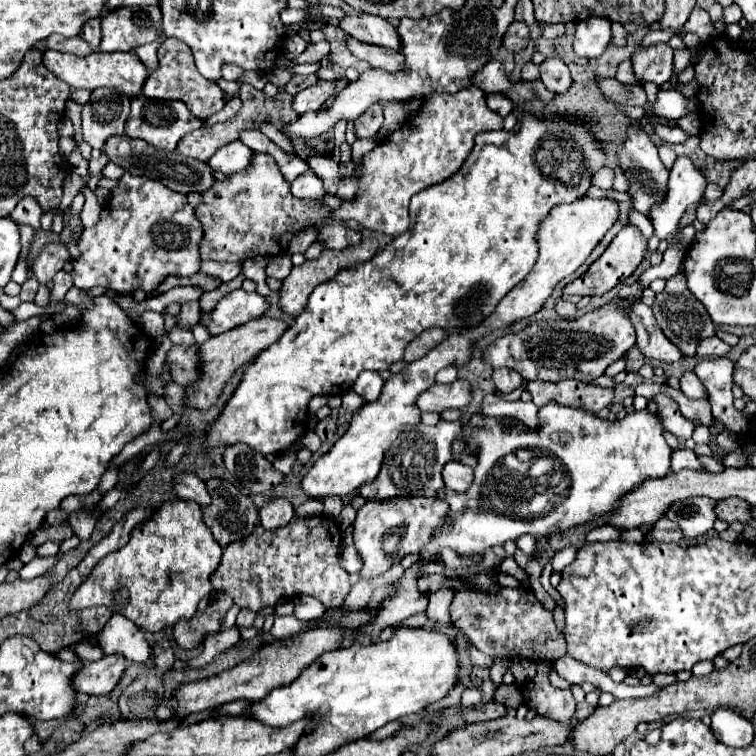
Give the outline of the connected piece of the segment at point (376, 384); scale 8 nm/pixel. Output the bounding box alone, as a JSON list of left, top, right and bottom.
[354,371,382,401]

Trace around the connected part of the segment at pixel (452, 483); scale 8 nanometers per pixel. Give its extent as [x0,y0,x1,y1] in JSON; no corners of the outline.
[442,461,472,491]

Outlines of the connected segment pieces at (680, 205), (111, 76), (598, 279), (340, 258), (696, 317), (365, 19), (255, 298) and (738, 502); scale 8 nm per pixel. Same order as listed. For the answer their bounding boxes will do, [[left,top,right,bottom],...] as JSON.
[[648,157,706,241],[42,49,148,97],[562,225,646,295],[278,237,378,317],[652,273,716,357],[340,13,400,51],[202,289,266,335],[714,497,750,523]]

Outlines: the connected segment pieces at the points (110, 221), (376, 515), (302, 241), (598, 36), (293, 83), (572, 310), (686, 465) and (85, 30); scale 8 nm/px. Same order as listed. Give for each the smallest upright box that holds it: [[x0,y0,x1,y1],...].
[[70,173,200,293],[354,497,448,579],[288,229,316,255],[574,17,612,59],[284,75,318,95],[554,299,578,319],[670,449,704,473],[80,19,100,51]]

